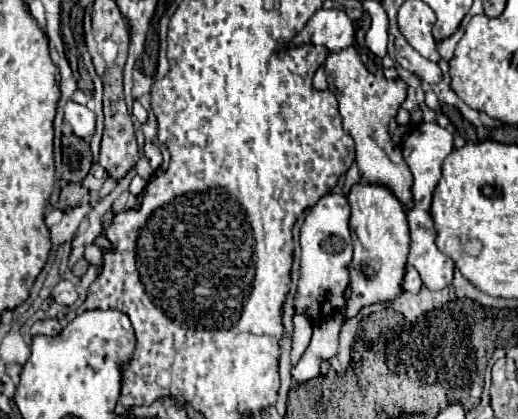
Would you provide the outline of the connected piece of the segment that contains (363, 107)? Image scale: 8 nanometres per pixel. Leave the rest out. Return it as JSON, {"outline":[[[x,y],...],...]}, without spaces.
{"outline":[[[354,46],[341,52],[333,52],[325,60],[325,72],[335,88],[339,102],[339,112],[343,118],[343,130],[355,140],[357,166],[363,182],[383,184],[393,190],[393,194],[407,206],[411,204],[411,172],[403,164],[401,150],[393,146],[389,136],[389,122],[395,118],[397,110],[407,98],[407,84],[401,78],[386,79],[384,76],[369,74],[360,54]]]}

